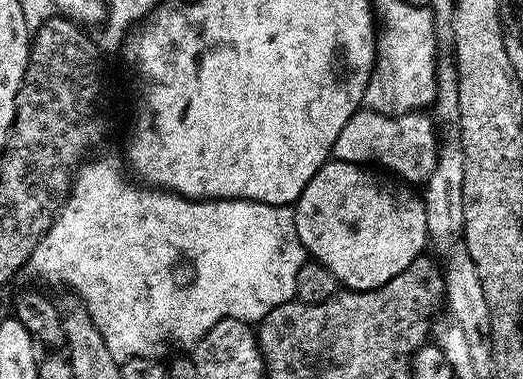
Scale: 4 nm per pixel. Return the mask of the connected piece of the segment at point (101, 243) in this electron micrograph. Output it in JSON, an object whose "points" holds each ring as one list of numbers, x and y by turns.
{"points":[[87,160,78,166,74,174,74,184,70,186,70,195,63,203,52,227,36,243,28,265,34,268,38,277,46,281,63,281,75,289,77,300,81,301,90,312,91,319,96,323,100,335,104,335,104,343,108,343,108,351,118,362,124,362,133,357,161,358,166,344,171,341,174,345,193,347,198,340,216,323,231,317,237,321,257,323,276,307,286,301,295,300,296,274,308,259,308,254,297,235,294,222,294,209,284,205,265,205,259,201,191,201,188,197,181,197,178,193,169,191,151,191,146,187,138,187,134,193,135,182,128,176,127,170,114,169,110,161]]}

